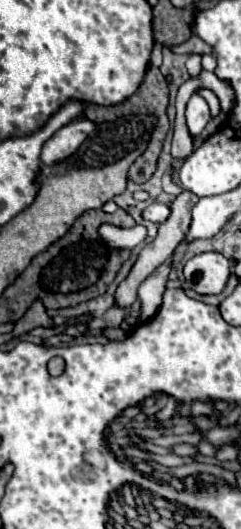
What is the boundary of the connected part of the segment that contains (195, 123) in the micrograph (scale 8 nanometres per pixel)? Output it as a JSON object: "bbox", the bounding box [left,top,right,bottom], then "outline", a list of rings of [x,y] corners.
{"bbox":[187,94,211,138],"outline":[[[193,94],[187,104],[187,126],[191,136],[197,138],[209,120],[211,120],[211,112],[209,112],[207,100],[201,98],[199,94]]]}

